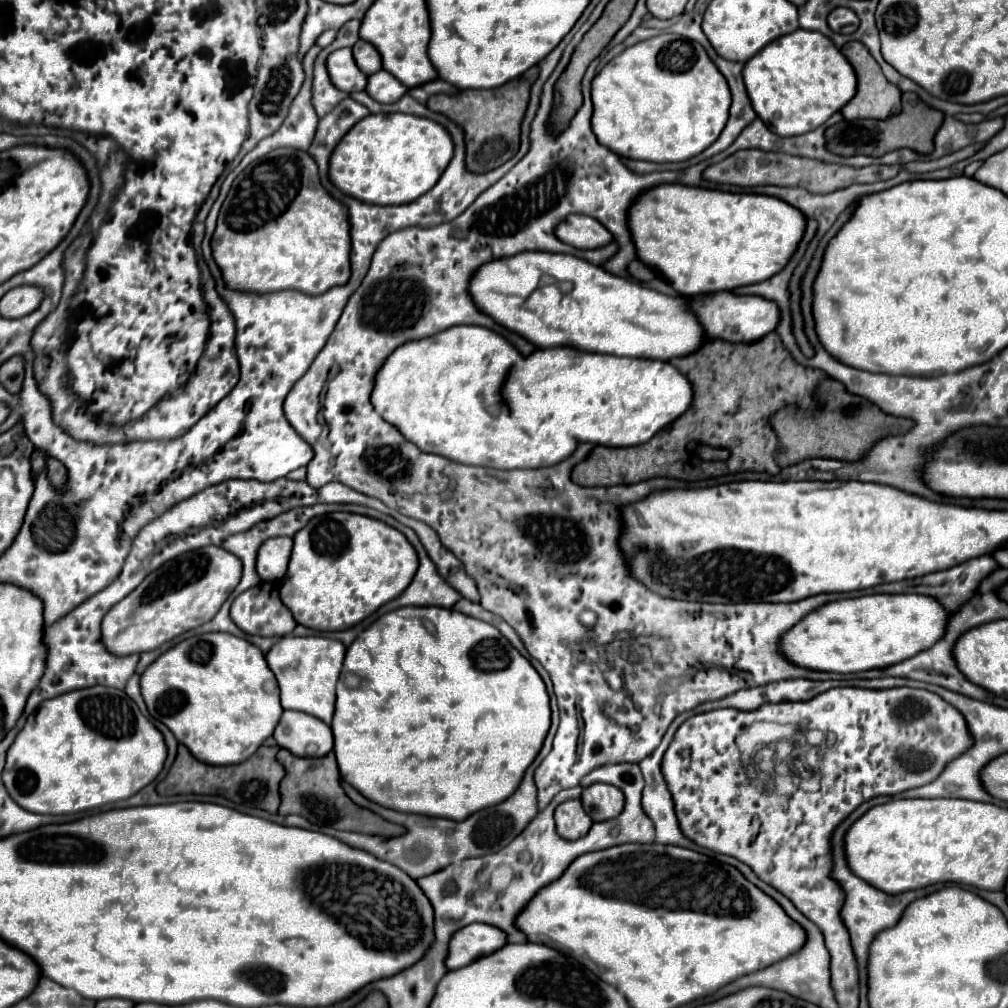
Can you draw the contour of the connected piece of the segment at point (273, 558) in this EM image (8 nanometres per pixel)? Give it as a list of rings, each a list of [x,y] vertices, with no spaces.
[[[278,536],[266,540],[258,550],[256,570],[264,582],[278,582],[286,574],[288,558],[292,552],[292,538]]]

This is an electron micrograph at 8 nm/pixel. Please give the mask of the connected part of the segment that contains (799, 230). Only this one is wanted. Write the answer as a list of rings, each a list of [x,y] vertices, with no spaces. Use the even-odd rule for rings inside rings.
[[[662,184],[636,198],[628,226],[638,258],[662,274],[682,296],[698,296],[776,276],[794,256],[806,230],[806,218],[774,196]]]

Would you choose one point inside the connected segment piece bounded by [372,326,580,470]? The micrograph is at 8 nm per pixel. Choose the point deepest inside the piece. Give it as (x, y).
(443, 393)

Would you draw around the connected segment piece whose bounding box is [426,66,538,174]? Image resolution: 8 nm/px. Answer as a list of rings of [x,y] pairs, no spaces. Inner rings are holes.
[[[538,66],[526,70],[522,76],[492,90],[464,90],[458,96],[436,94],[428,98],[426,106],[432,112],[446,114],[464,130],[466,168],[470,172],[476,172],[476,174],[490,172],[502,166],[506,160],[510,160],[516,154],[520,146],[520,122],[524,118],[530,86],[536,80],[536,76],[538,76]],[[494,142],[496,142],[496,162],[494,162]],[[484,164],[486,164],[486,170],[484,170]]]

